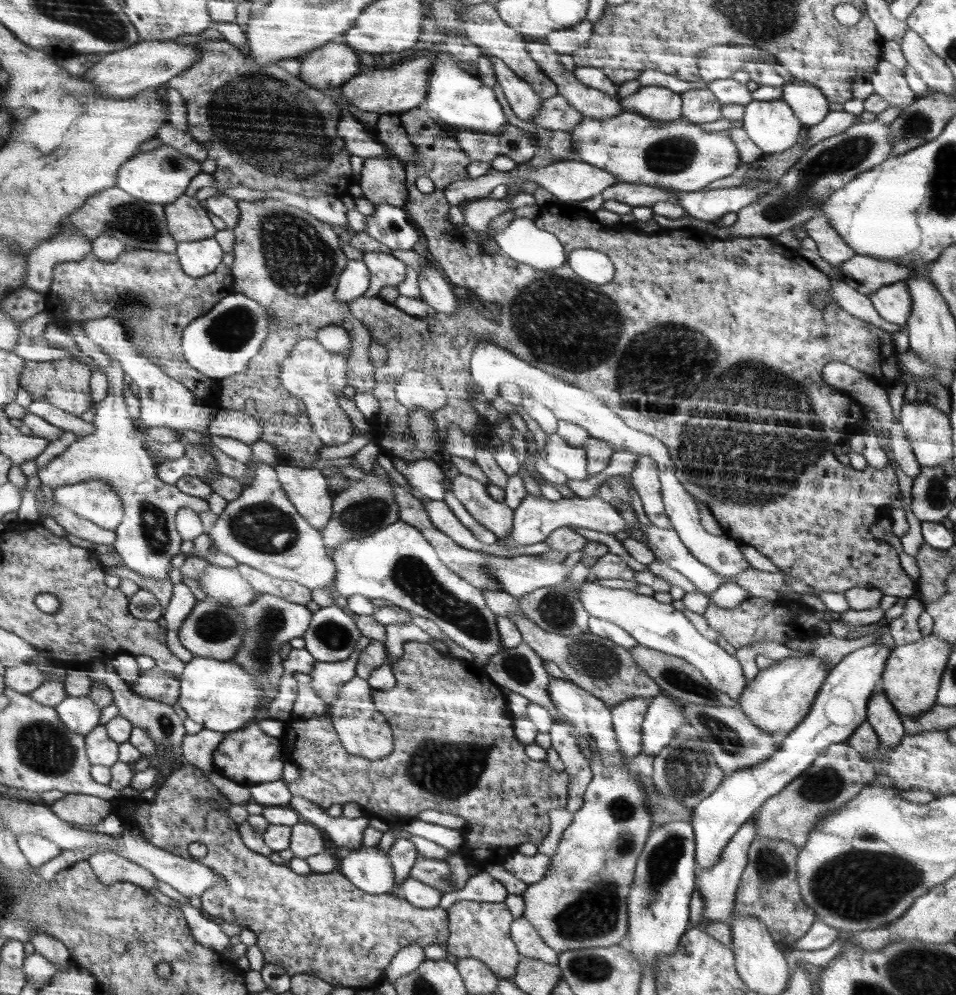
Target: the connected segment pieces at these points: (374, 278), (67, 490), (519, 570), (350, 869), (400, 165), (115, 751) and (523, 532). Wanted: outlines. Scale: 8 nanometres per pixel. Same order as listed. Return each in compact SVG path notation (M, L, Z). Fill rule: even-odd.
M365 252L361 258L370 271L370 286L364 297L377 297L386 286L398 286L406 278L406 267L390 253Z
M100 479L60 487L54 497L60 504L108 530L116 531L127 513L120 493L108 481Z
M490 555L487 572L508 594L518 597L545 586L563 585L570 580L563 562L534 561L528 566L516 565L511 558Z
M361 846L339 859L341 873L368 894L388 893L396 882L387 852L376 847Z
M392 152L376 158L366 158L357 177L363 196L376 205L390 204L404 208L409 201L406 165Z
M98 725L87 735L88 758L94 765L113 768L121 762L121 745L111 737L107 725Z
M524 494L523 499L514 511L512 534L510 534L510 537L497 540L502 546L530 546L531 544L541 543L553 530L561 526L589 528L590 530L598 530L613 535L629 532L622 515L596 494L590 498L574 496L570 499L562 497L556 501Z

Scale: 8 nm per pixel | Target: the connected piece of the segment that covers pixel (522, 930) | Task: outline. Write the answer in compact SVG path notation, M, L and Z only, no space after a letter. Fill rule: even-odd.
M526 917L515 918L511 925L511 937L522 958L533 958L551 965L558 964L560 953L543 941L542 935Z

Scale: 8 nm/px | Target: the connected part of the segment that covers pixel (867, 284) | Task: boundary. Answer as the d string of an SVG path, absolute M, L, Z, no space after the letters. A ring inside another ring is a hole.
M855 253L850 260L842 263L838 272L844 284L869 297L884 286L905 281L912 269L911 265L899 265L895 261Z

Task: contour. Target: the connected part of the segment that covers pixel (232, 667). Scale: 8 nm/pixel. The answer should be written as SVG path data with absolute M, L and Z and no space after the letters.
M195 657L187 663L187 670L181 676L181 698L179 704L188 715L204 728L223 733L234 733L243 729L256 712L262 710L263 690L253 674L240 668L234 659L224 661L216 658Z

